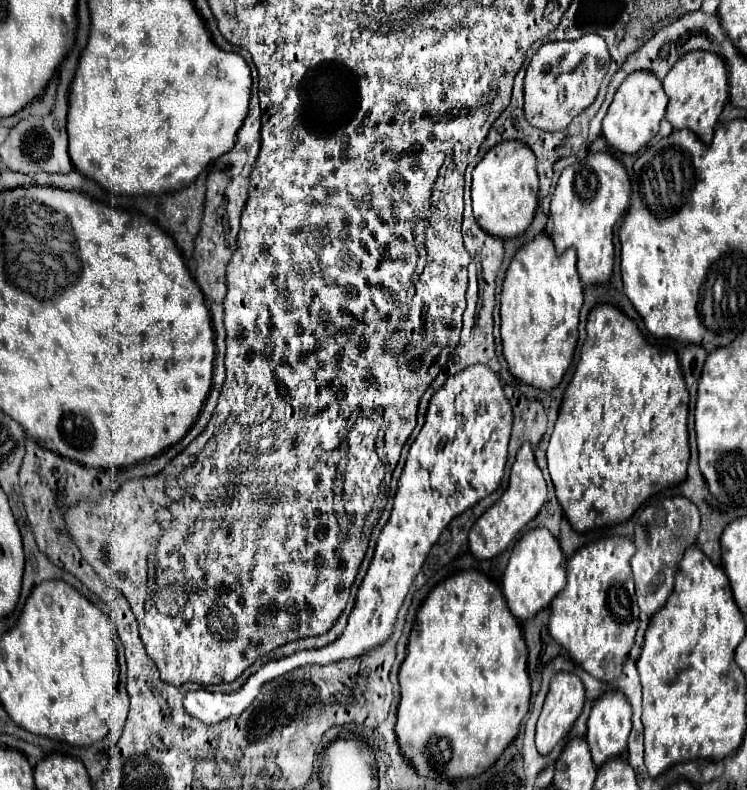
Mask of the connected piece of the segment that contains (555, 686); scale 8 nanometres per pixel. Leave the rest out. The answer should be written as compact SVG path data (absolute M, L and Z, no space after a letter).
M554 674L536 726L536 748L540 754L548 754L570 732L584 708L584 698L586 688L576 674Z

